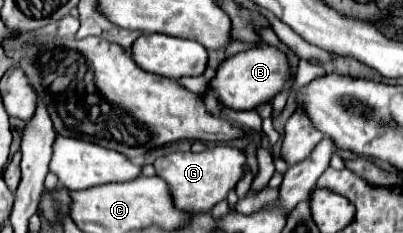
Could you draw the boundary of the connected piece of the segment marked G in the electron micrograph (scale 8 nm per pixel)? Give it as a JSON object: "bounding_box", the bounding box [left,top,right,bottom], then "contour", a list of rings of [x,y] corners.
{"bounding_box":[153,145,245,213],"contour":[[[217,145],[215,149],[207,149],[203,153],[169,153],[163,157],[157,157],[153,161],[153,167],[159,177],[163,177],[169,185],[171,199],[175,209],[183,213],[201,213],[201,211],[211,211],[211,207],[227,197],[227,193],[237,185],[237,181],[243,175],[243,165],[245,165],[245,155],[243,151],[227,145]]]}

